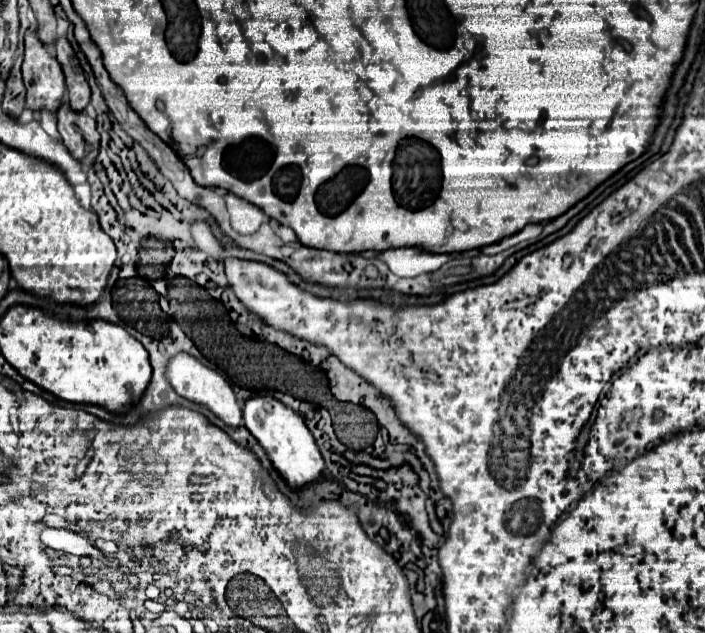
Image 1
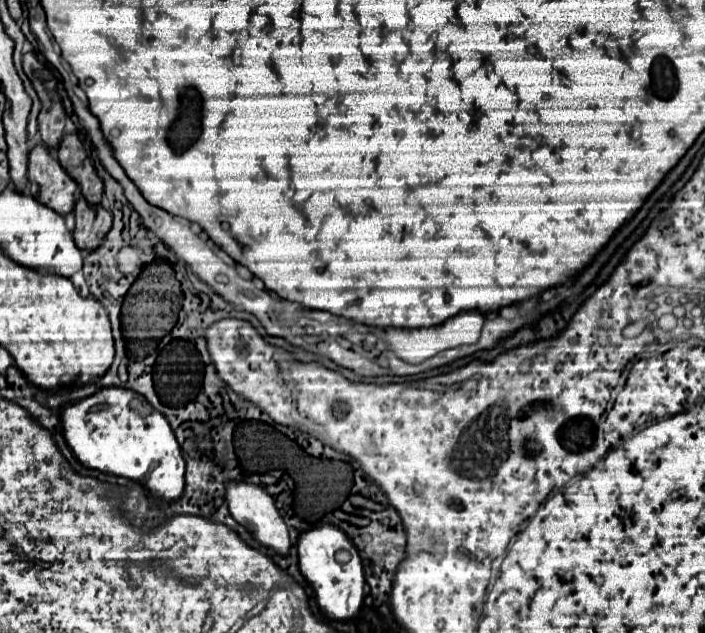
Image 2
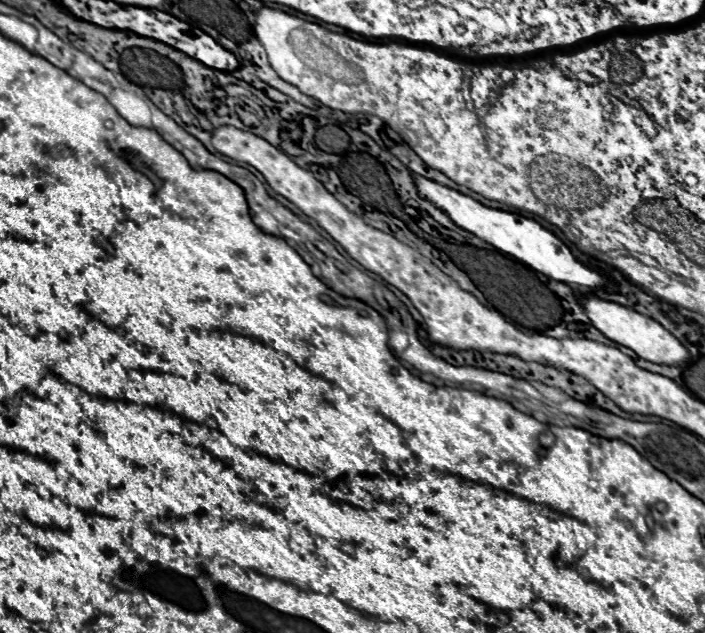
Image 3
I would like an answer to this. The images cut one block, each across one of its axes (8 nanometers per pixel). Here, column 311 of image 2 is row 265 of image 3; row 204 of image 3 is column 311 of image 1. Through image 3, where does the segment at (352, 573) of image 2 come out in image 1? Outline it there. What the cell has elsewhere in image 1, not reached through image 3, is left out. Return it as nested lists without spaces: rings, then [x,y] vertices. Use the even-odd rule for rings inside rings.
[[[252,396],[244,404],[244,424],[266,450],[272,466],[292,490],[302,490],[304,486],[324,478],[324,458],[320,456],[320,450],[298,412],[286,408],[272,396]]]

